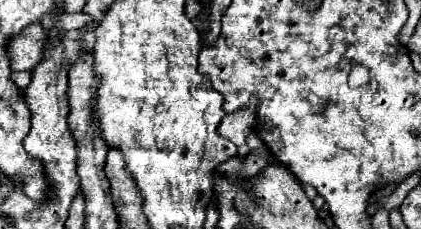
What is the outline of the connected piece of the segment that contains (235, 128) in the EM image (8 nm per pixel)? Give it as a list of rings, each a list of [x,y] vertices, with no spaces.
[[[251,102],[247,108],[237,110],[233,116],[227,114],[219,124],[219,134],[223,138],[229,138],[239,148],[239,156],[249,154],[249,146],[245,140],[253,132],[255,120],[257,120],[257,106],[255,102]]]

